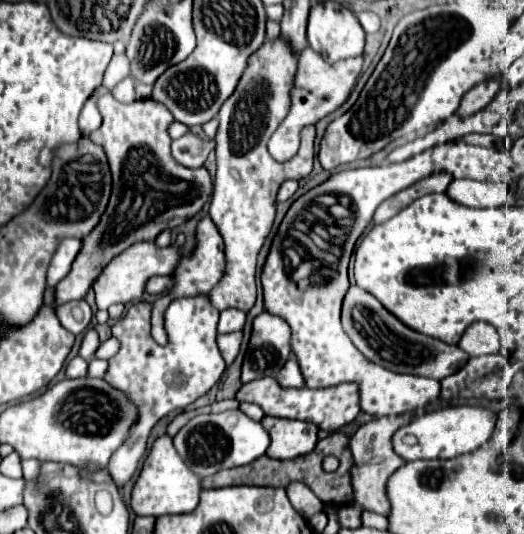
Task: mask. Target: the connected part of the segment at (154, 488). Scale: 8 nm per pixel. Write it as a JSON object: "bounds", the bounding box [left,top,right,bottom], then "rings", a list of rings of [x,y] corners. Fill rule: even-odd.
{"bounds":[132,436,202,518],"rings":[[[160,436],[154,442],[142,466],[142,472],[134,484],[132,508],[138,516],[154,516],[154,518],[164,514],[188,514],[198,506],[200,492],[202,492],[202,478],[186,466],[186,462],[176,452],[172,438]]]}

